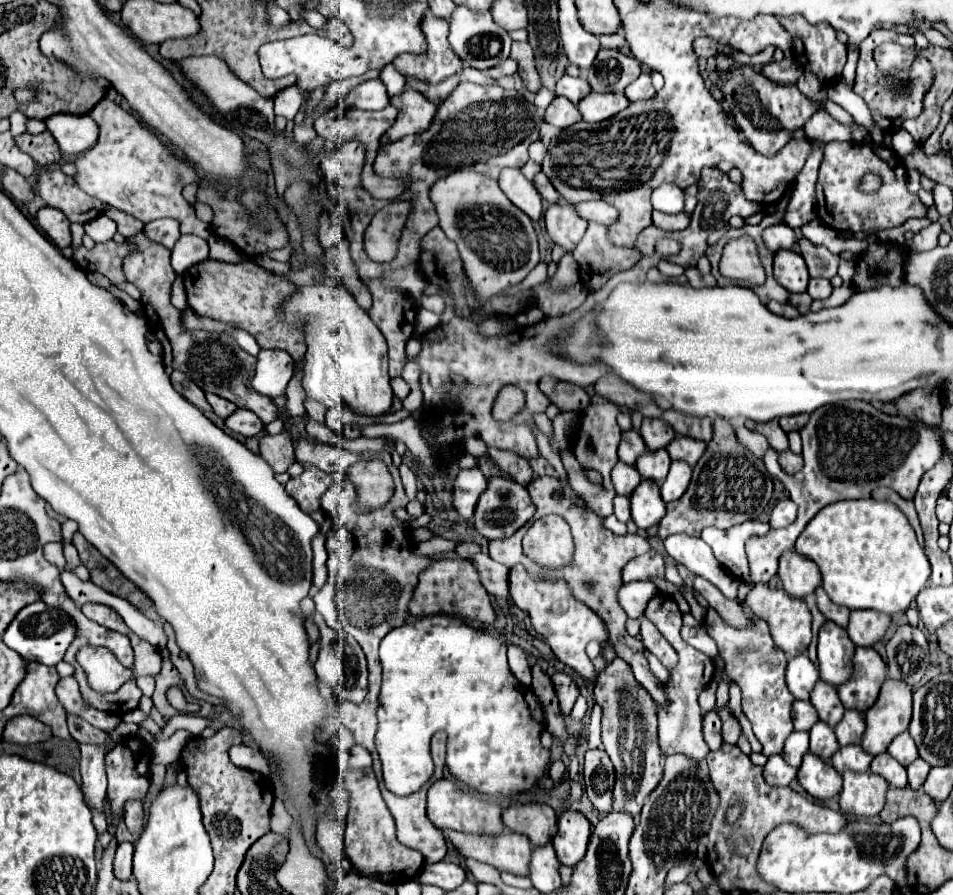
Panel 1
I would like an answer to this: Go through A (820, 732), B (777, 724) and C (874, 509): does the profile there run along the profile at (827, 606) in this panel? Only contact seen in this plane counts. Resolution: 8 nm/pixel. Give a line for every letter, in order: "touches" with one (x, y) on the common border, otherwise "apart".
A: apart
B: apart
C: touches (834, 600)

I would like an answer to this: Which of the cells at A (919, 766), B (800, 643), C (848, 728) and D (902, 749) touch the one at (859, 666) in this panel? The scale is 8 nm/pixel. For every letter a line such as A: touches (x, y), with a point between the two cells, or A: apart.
A: apart
B: apart
C: touches (855, 710)
D: apart

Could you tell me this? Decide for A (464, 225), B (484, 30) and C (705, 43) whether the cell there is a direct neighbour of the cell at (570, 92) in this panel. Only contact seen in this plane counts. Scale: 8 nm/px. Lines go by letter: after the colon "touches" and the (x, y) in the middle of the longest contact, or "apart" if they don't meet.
A: apart
B: apart
C: apart

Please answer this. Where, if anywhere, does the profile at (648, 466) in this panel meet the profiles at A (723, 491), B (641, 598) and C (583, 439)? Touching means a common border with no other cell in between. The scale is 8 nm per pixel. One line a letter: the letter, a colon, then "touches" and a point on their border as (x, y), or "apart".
A: apart
B: apart
C: apart

